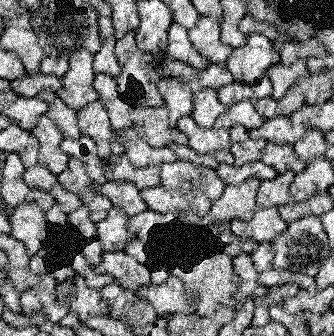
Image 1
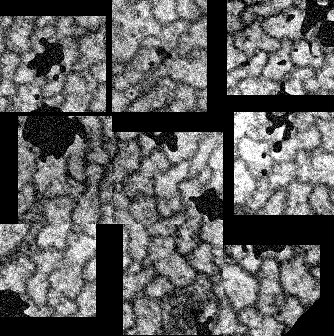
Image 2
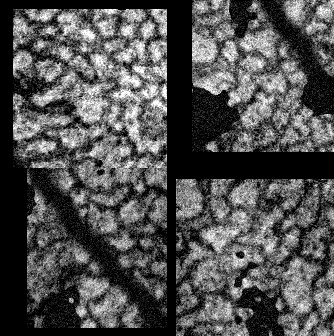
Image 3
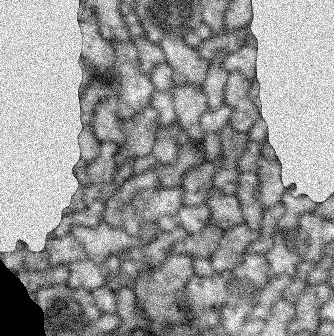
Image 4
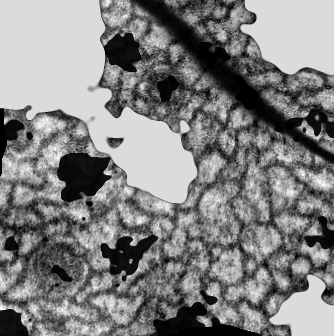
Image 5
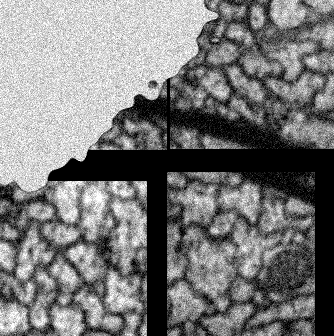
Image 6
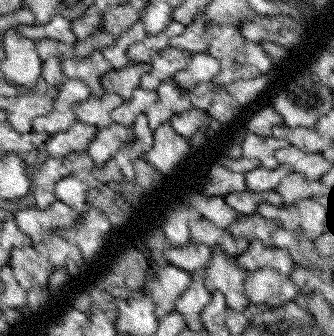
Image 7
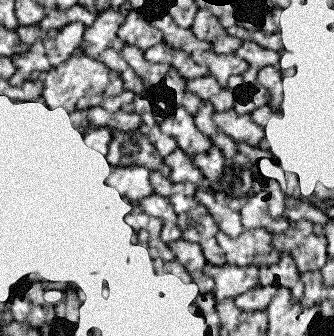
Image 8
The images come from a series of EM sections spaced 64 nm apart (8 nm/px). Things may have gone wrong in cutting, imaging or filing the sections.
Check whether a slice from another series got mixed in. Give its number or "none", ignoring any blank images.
none

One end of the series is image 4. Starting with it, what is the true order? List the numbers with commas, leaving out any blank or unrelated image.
4, 1, 2, 3, 7, 6, 5, 8

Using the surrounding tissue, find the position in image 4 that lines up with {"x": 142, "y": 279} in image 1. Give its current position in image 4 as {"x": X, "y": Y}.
{"x": 220, "y": 264}

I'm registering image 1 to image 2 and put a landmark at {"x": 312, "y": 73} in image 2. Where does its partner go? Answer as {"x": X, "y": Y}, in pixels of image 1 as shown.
{"x": 302, "y": 130}

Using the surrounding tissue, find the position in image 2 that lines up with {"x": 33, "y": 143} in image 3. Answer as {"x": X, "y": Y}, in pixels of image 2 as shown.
{"x": 140, "y": 55}

